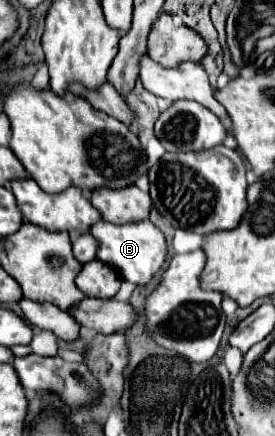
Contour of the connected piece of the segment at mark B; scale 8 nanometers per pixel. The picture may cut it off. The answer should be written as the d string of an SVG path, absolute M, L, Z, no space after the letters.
M101 219L95 227L91 227L91 235L99 239L97 259L115 267L121 273L121 277L129 283L147 285L165 263L167 257L165 237L149 219L139 223L129 223L129 225L111 225L109 221Z

